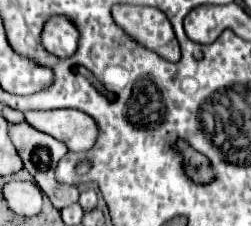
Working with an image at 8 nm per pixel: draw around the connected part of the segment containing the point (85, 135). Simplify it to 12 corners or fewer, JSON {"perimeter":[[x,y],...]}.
{"perimeter":[[78,109],[26,111],[26,121],[86,151],[98,137],[94,119]]}

